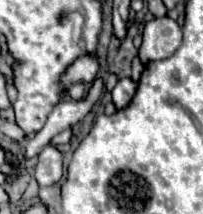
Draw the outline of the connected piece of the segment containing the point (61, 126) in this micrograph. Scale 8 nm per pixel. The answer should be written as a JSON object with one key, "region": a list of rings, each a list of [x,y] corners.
{"region":[[[96,76],[94,82],[92,82],[90,88],[88,88],[88,94],[86,94],[82,100],[78,100],[76,104],[60,102],[60,104],[52,110],[52,114],[48,116],[48,122],[44,124],[44,128],[42,128],[34,138],[30,138],[30,140],[26,142],[26,156],[28,156],[28,158],[38,156],[40,150],[46,146],[46,142],[48,142],[52,136],[56,136],[56,134],[60,134],[62,130],[72,128],[74,124],[82,122],[84,116],[86,116],[86,114],[92,110],[92,106],[98,102],[102,90],[104,90],[104,82],[102,82],[102,78]]]}

